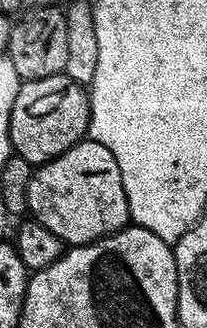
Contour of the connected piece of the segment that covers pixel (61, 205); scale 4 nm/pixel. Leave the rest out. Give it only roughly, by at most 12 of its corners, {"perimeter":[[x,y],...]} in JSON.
{"perimeter":[[90,139],[32,172],[27,208],[68,246],[131,216],[113,151]]}

